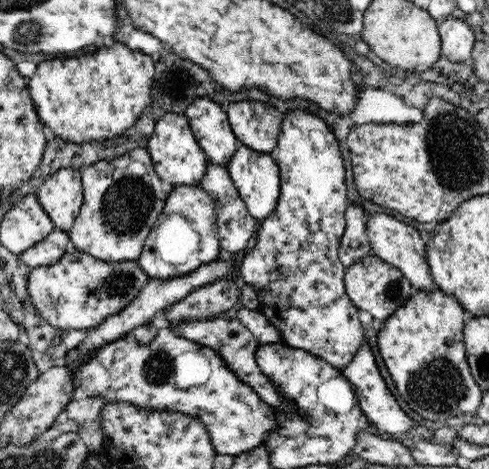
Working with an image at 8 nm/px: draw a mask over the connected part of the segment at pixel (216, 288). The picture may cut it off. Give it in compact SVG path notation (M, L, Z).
M232 279L207 283L178 300L167 311L164 319L169 325L210 320L231 310L238 303L239 297L240 291Z

